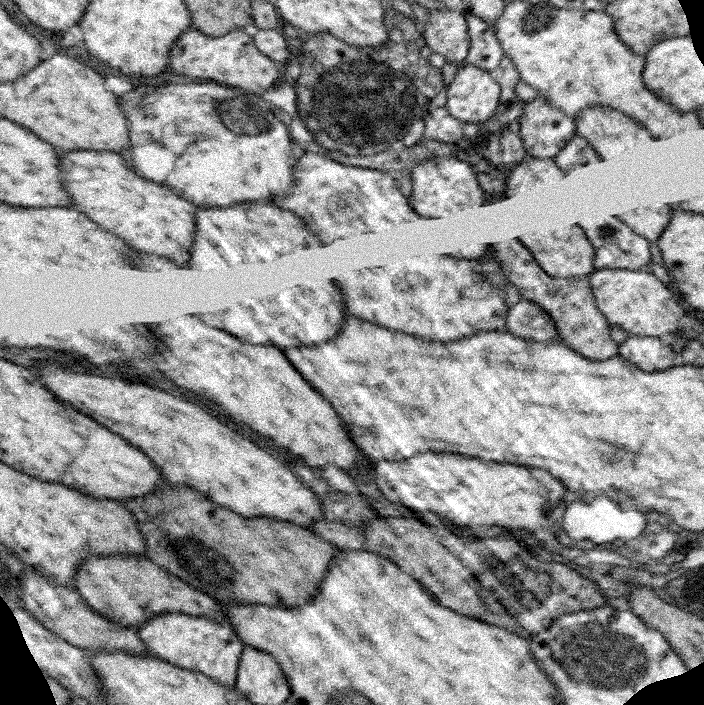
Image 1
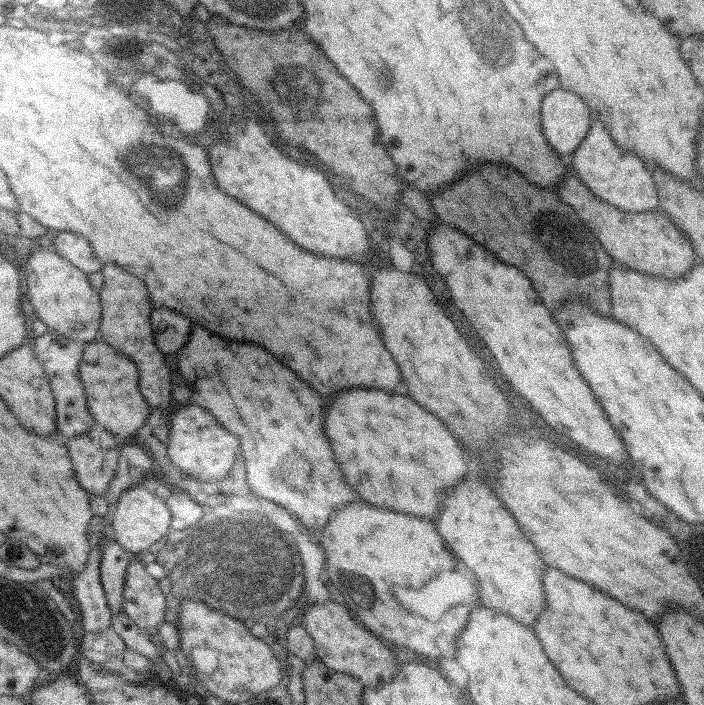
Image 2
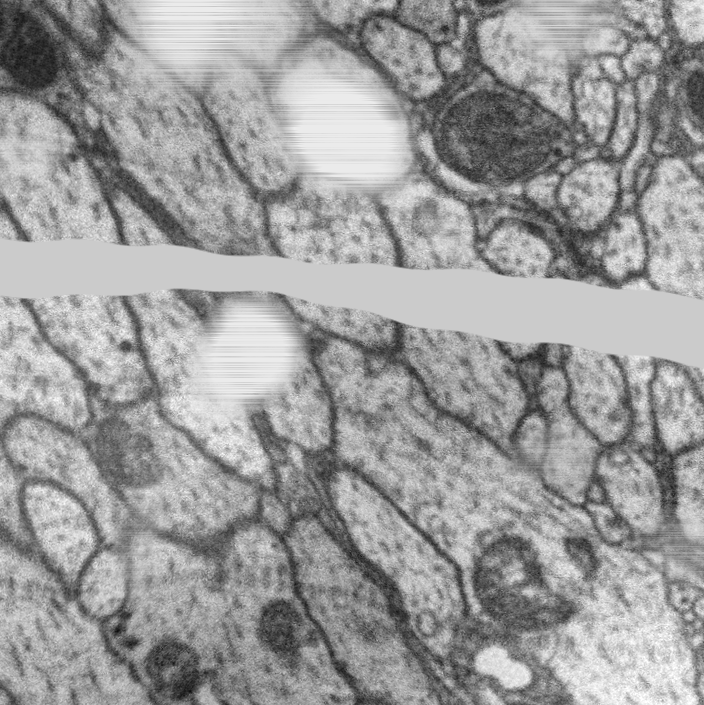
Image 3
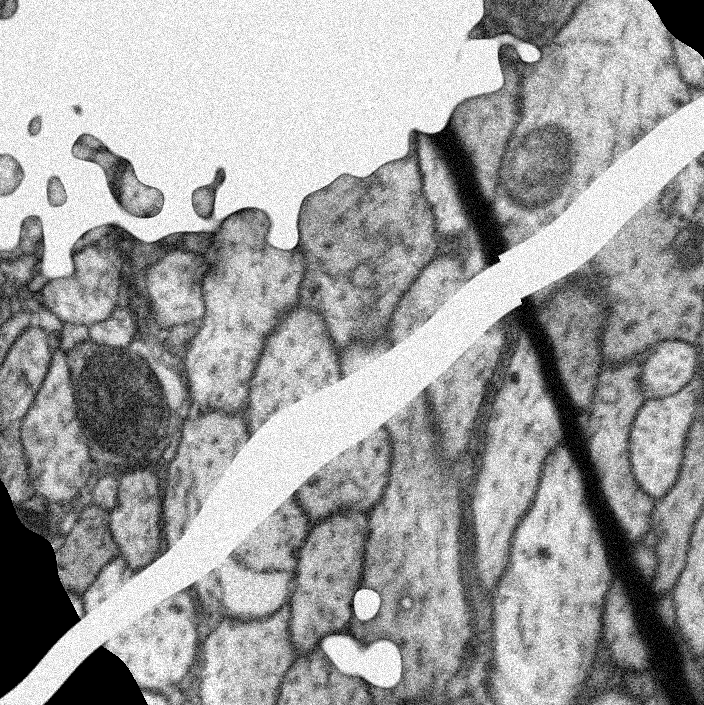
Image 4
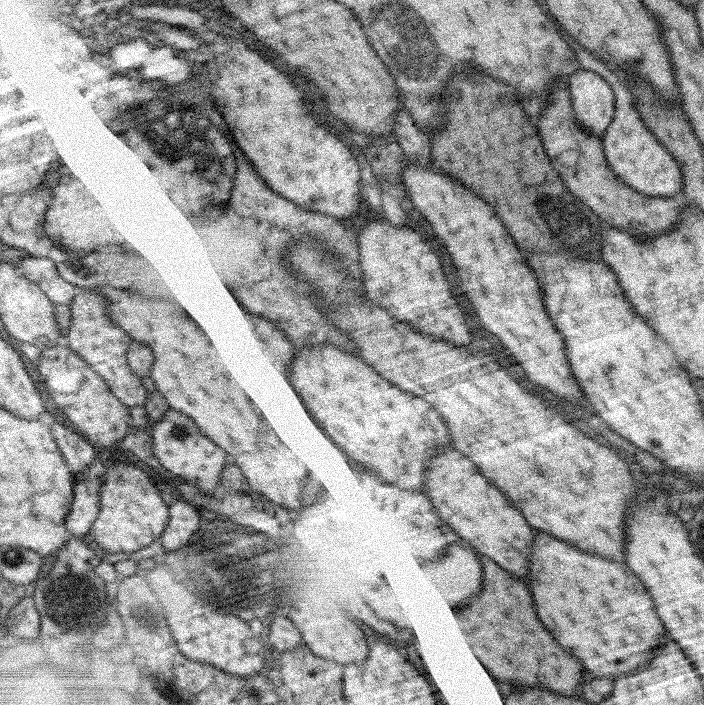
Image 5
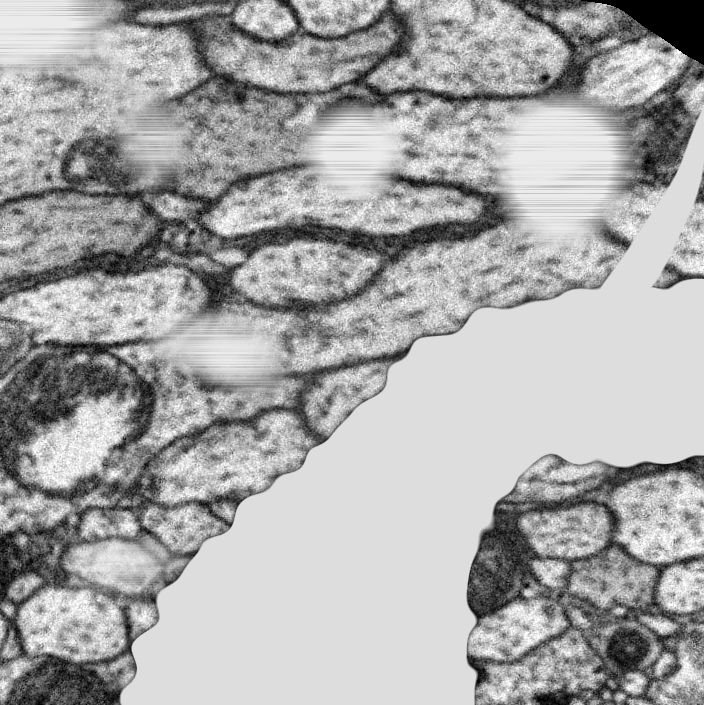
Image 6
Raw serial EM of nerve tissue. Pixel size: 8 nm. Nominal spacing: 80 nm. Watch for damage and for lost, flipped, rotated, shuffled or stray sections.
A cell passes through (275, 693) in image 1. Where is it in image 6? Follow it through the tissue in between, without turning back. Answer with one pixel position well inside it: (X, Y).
(269, 17)

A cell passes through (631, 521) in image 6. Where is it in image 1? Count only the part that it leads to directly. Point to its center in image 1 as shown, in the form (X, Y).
(133, 28)

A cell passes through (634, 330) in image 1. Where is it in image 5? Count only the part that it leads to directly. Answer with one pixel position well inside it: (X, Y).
(27, 313)

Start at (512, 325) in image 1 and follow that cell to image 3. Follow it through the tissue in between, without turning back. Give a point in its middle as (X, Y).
(530, 438)

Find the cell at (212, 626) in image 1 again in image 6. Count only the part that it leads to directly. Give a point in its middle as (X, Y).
(338, 8)

